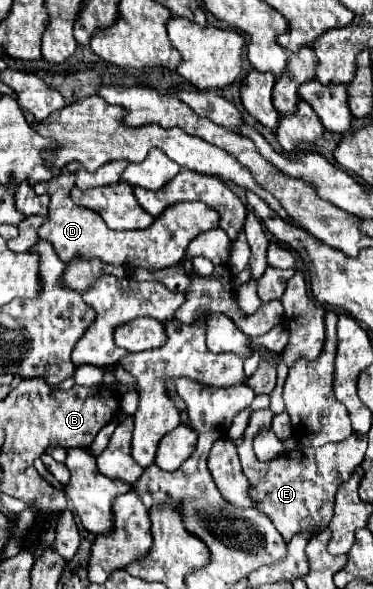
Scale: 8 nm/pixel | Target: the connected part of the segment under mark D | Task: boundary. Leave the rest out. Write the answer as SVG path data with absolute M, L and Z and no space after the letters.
M65 173L57 175L49 181L47 193L51 197L49 203L49 215L43 227L39 227L39 237L47 239L61 261L73 259L77 253L83 257L99 257L113 265L129 265L129 267L143 267L143 269L161 269L175 265L183 253L187 251L187 245L195 235L203 231L211 231L219 225L219 215L211 211L205 203L175 203L159 219L155 219L147 229L137 231L113 231L105 225L99 213L79 207L71 201L69 191L75 187L75 175Z

